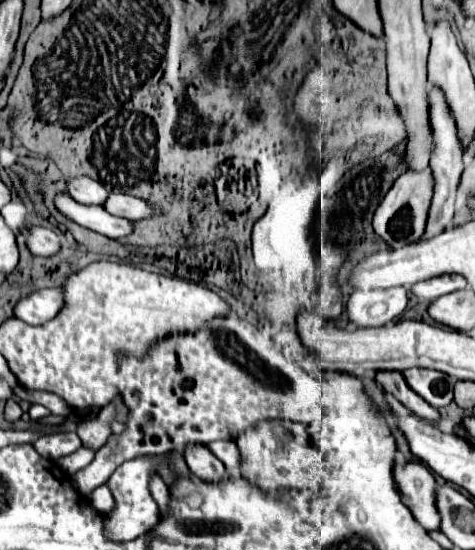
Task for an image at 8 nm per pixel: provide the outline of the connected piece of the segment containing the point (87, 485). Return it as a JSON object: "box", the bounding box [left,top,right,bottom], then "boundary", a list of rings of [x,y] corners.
{"box":[72,318,320,496],"boundary":[[[216,318],[196,334],[166,338],[150,350],[150,360],[152,364],[136,364],[134,370],[124,376],[122,400],[130,410],[130,418],[126,422],[128,428],[124,434],[112,436],[96,452],[96,458],[84,470],[72,476],[72,486],[80,494],[88,496],[94,488],[104,484],[122,462],[144,454],[164,454],[170,450],[182,452],[192,442],[236,442],[240,434],[264,420],[292,420],[310,424],[314,418],[312,404],[320,398],[320,384],[300,366],[288,362],[270,340],[266,340],[252,324],[242,318]]]}

